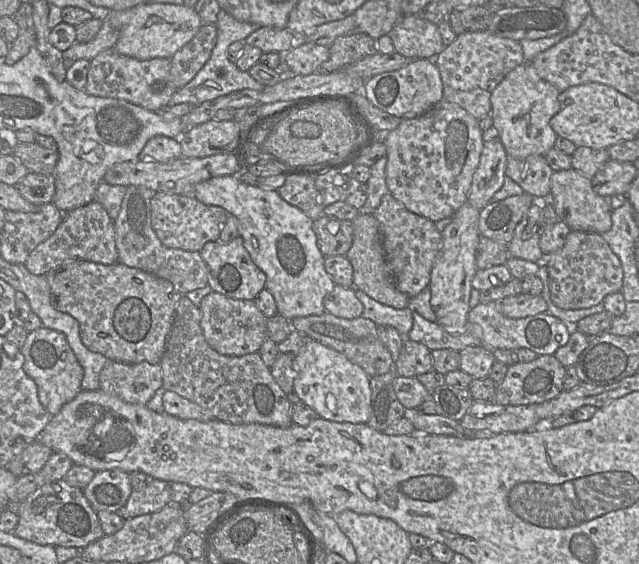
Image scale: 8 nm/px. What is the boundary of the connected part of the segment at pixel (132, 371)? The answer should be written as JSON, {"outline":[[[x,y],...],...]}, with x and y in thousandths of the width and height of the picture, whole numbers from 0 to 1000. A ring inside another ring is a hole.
{"outline":[[[169,640],[155,665],[155,690],[196,713],[227,718],[255,684],[249,645]]]}

